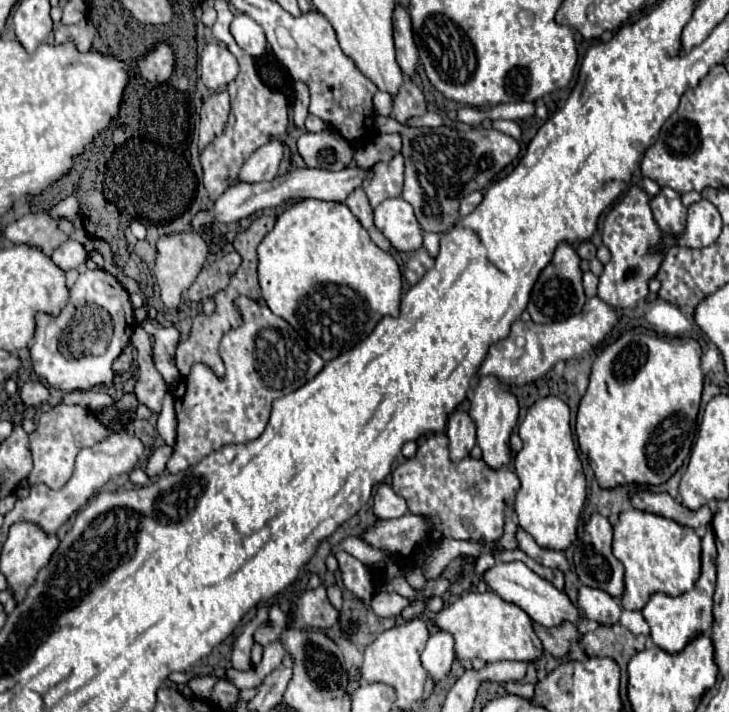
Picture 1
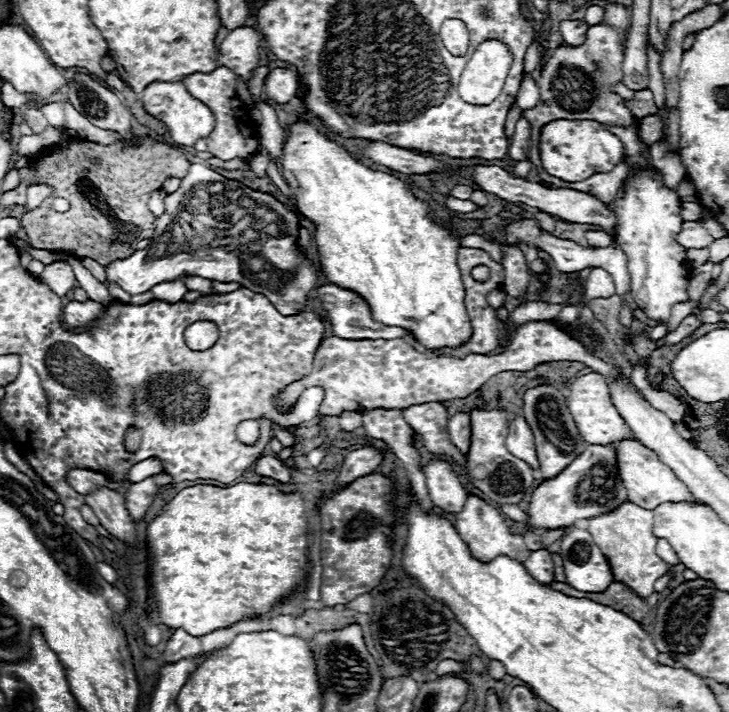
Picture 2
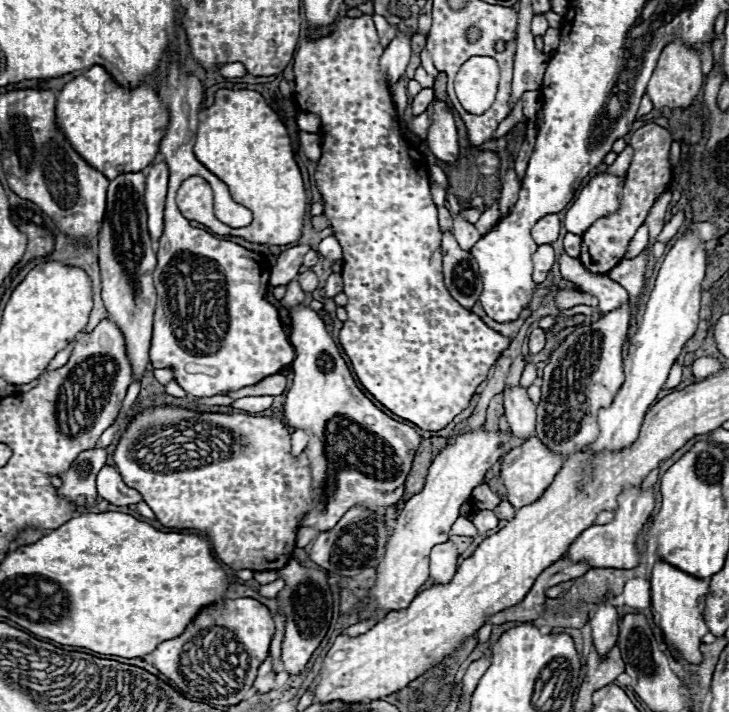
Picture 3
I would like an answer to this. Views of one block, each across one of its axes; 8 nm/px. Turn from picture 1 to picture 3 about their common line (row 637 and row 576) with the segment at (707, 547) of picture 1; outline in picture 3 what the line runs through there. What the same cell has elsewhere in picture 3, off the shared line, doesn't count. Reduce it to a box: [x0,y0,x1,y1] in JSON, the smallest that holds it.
[650,558,710,664]

